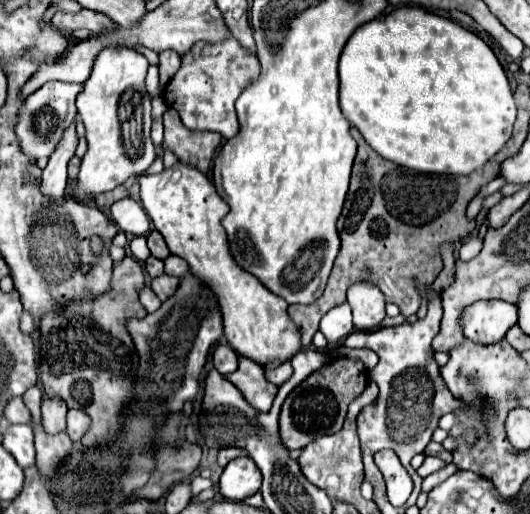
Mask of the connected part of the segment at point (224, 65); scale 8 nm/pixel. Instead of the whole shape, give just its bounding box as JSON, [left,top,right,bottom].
[164,36,260,138]

